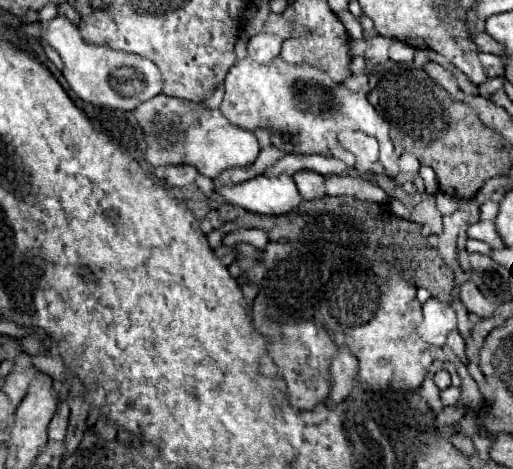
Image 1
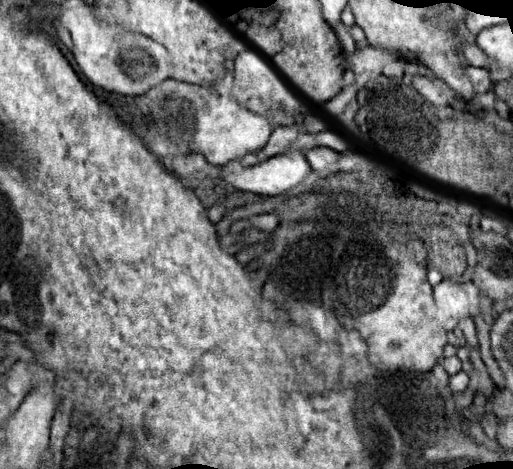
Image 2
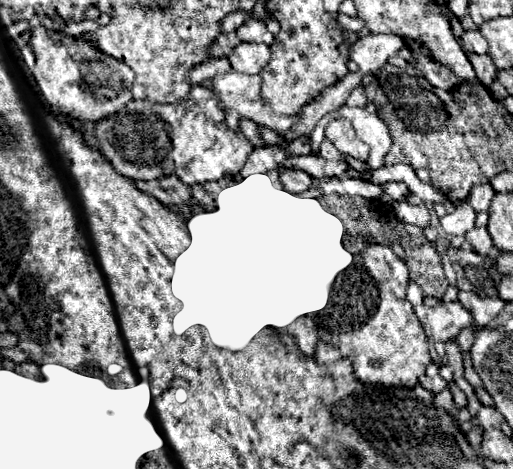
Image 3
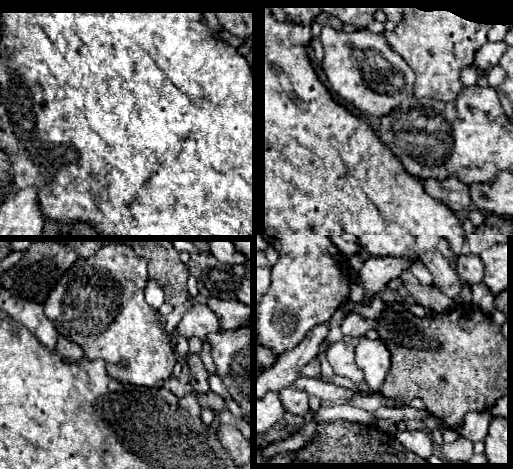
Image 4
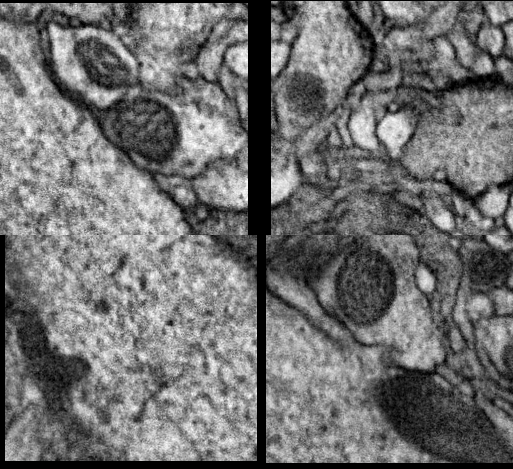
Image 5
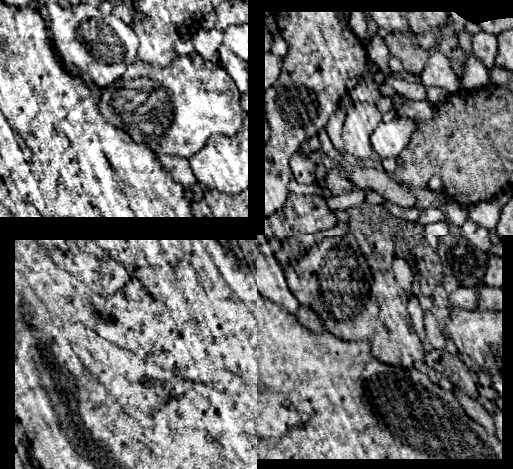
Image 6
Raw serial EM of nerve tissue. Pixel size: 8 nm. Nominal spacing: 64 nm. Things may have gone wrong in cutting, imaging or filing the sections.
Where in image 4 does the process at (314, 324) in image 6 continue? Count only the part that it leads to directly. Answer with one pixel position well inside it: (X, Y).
(70, 350)

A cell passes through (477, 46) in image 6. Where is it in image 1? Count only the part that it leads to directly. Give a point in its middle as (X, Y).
(486, 45)

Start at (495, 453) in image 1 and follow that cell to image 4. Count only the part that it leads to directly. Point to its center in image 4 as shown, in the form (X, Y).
(231, 439)

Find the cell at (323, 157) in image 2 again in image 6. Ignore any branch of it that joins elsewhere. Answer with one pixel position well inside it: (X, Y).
(303, 169)

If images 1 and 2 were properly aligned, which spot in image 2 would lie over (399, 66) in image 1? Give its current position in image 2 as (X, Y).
(389, 81)

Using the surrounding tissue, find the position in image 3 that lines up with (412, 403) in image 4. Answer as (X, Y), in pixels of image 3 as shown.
(415, 177)

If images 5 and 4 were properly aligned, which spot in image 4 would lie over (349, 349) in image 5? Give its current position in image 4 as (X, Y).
(76, 362)

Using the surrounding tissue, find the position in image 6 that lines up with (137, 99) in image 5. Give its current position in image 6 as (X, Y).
(137, 79)

